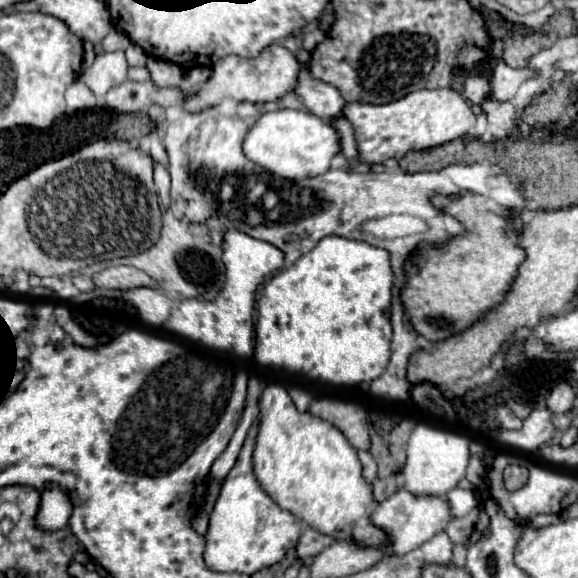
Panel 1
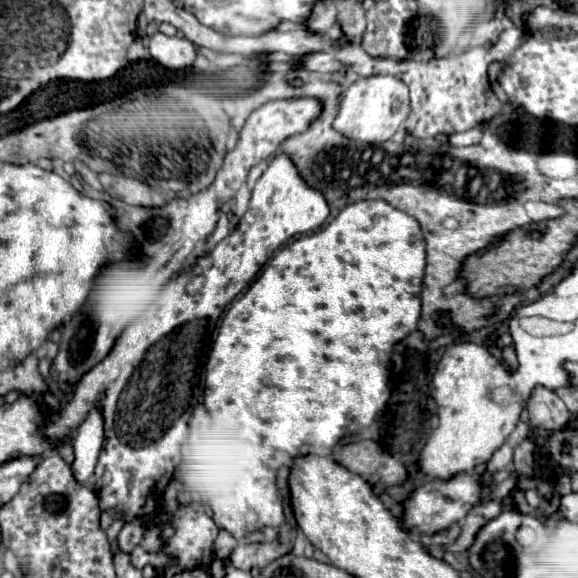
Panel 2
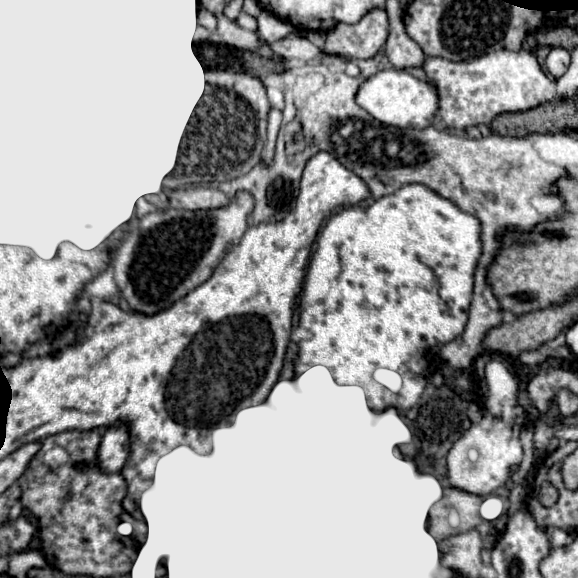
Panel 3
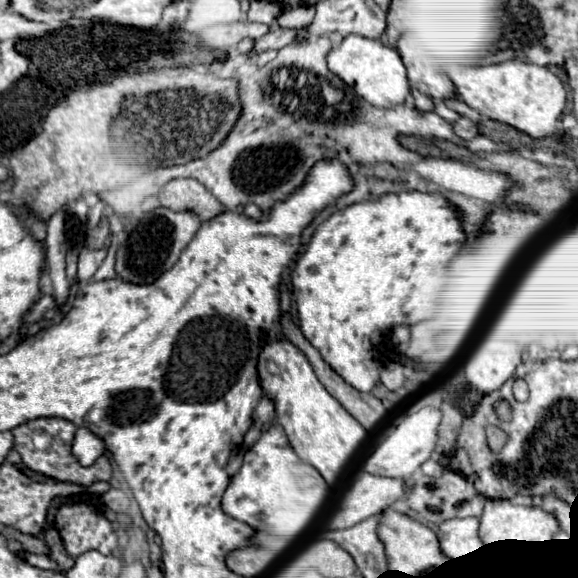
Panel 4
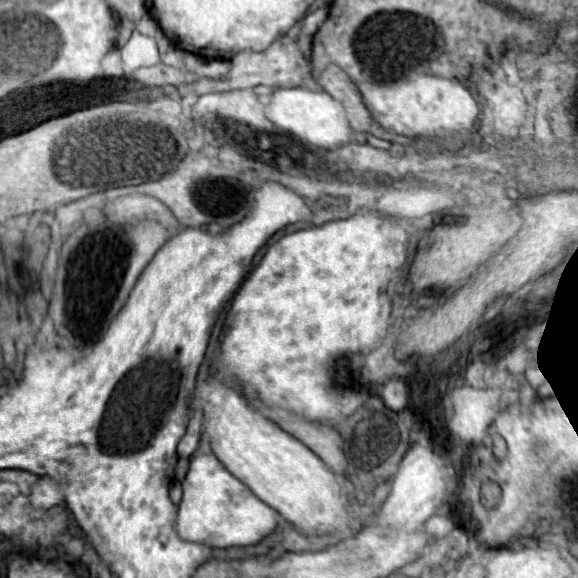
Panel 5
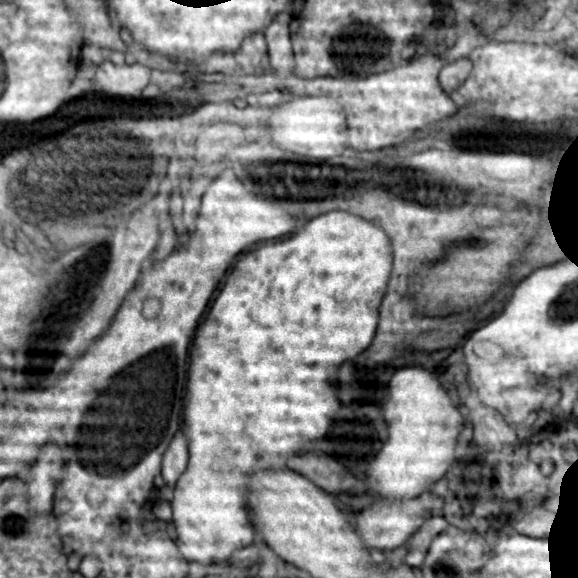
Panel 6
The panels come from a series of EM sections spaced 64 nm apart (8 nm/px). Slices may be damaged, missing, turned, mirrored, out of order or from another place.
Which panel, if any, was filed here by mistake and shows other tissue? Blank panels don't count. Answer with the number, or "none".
none

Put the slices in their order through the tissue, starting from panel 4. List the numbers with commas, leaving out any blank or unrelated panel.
4, 5, 1, 3, 6, 2

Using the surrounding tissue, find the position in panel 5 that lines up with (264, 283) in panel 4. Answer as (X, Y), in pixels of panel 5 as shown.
(202, 312)

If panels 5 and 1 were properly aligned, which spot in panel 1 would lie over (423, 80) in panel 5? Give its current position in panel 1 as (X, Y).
(421, 99)

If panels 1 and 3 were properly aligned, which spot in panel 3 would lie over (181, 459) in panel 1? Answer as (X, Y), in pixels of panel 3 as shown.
(227, 410)

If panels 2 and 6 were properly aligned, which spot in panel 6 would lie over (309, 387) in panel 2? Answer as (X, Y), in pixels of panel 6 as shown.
(270, 409)

